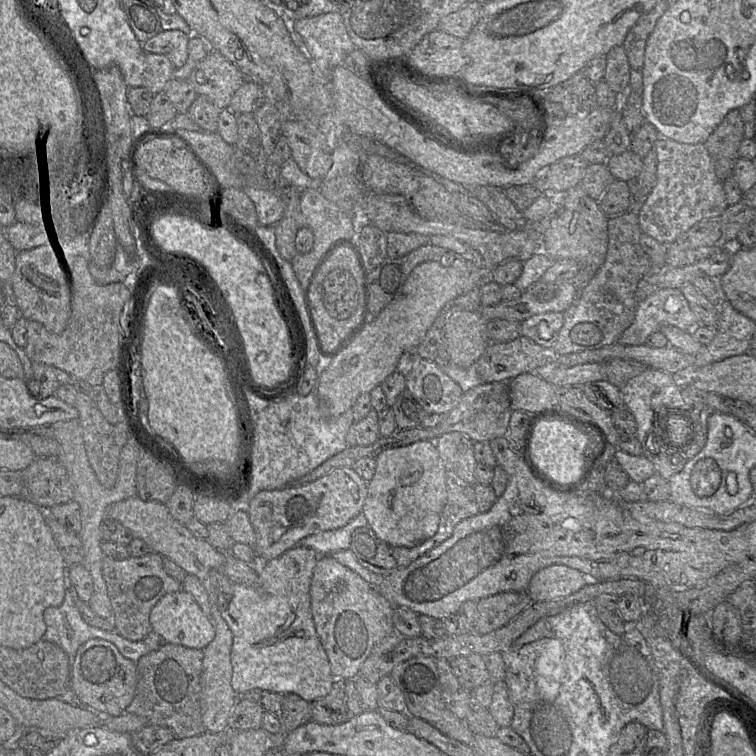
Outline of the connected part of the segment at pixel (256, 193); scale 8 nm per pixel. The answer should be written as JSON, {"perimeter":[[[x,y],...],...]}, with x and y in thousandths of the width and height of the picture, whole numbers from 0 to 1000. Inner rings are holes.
{"perimeter":[[[324,247],[323,255],[335,267],[345,299],[362,299],[376,284],[376,266],[360,251]]]}

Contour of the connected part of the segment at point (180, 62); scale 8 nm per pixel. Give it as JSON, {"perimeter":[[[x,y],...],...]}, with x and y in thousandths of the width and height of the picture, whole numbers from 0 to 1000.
{"perimeter":[[[238,40],[213,41],[209,46],[188,57],[192,70],[218,73],[230,91],[239,90],[249,78],[250,48]]]}

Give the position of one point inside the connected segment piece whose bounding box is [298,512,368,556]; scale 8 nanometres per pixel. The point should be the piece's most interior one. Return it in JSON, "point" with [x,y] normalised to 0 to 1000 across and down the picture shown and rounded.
{"point":[434,717]}

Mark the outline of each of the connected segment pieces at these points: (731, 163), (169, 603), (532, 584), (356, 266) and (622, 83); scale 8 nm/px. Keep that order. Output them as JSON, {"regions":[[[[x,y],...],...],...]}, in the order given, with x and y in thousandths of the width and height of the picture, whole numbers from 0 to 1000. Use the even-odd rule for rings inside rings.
{"regions":[[[[979,144],[963,148],[956,160],[930,189],[944,217],[950,237],[958,241],[970,231],[979,209],[978,196],[984,184],[984,160]]],[[[242,779],[217,787],[201,804],[197,815],[201,835],[221,851],[249,857],[270,858],[284,843],[284,829],[255,788]]],[[[743,746],[717,751],[702,765],[696,783],[704,795],[726,795],[750,790],[779,771],[767,755]]],[[[464,324],[446,328],[425,351],[409,386],[413,414],[431,463],[442,462],[481,418],[485,406],[485,369],[472,331]]],[[[824,60],[811,62],[802,73],[798,106],[816,124],[825,127],[833,116],[835,87]]]]}

